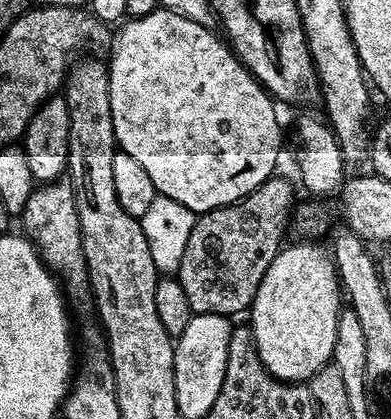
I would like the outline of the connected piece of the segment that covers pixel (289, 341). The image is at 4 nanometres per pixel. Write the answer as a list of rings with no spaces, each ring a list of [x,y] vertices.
[[[316,242],[300,243],[304,244],[289,243],[281,247],[274,262],[270,262],[270,270],[266,270],[250,309],[252,337],[266,370],[272,376],[289,382],[307,382],[323,364],[331,361],[342,307],[342,285],[337,279],[333,257],[312,244]]]

